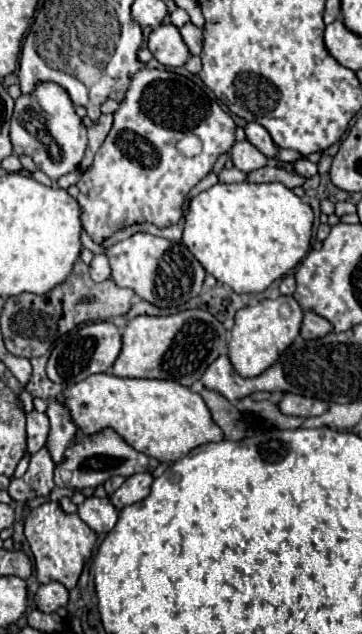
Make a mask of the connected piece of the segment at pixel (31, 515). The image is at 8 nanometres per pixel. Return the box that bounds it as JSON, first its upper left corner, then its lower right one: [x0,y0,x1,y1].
[24,502,96,590]

